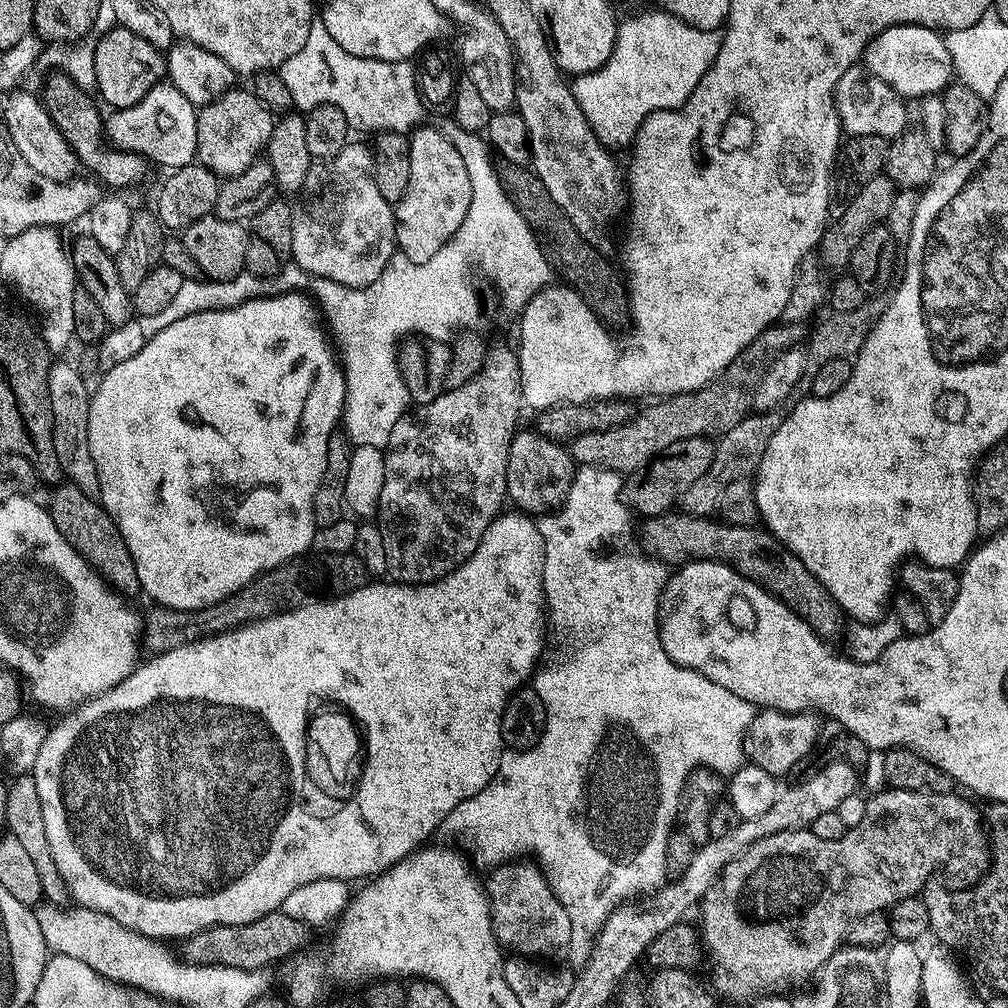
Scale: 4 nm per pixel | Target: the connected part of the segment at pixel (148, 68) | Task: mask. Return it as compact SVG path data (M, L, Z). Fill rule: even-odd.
M115 26L95 41L94 74L95 91L100 91L99 99L109 104L109 109L119 110L134 106L156 84L166 76L166 60L161 49L150 46L146 38L130 34L130 30Z

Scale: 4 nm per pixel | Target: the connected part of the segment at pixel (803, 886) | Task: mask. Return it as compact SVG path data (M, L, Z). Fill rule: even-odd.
M885 787L883 792L869 795L865 799L866 814L862 814L862 822L858 822L858 826L848 829L848 833L838 842L822 842L822 838L814 838L814 834L810 830L779 832L778 834L770 834L761 840L755 840L755 848L752 848L743 859L737 860L736 864L732 864L712 895L707 894L707 903L699 903L698 905L698 912L700 912L698 940L704 952L711 949L713 953L712 965L710 965L713 990L718 995L733 1000L736 1004L744 1004L747 1000L755 1002L788 994L791 988L806 983L808 979L811 981L819 973L820 967L845 943L848 927L858 918L862 918L862 914L891 909L892 905L902 898L923 893L926 885L931 881L928 879L935 872L942 871L943 868L945 874L953 880L951 883L955 887L971 888L990 867L990 841L982 827L981 813L972 809L971 802L973 803L973 801L971 799L968 799L969 801L963 800L962 797L956 795L952 792L934 794L933 792L915 792L914 790Z

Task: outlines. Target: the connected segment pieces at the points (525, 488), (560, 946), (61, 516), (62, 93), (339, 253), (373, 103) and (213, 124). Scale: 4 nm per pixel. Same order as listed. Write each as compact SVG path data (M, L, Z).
M529 430L517 431L510 442L506 462L507 499L528 514L548 514L559 509L568 496L574 475L572 453L563 443Z
M513 858L496 865L487 876L488 916L501 949L548 962L555 961L555 956L563 957L570 946L570 917L558 902L543 867L528 858Z
M69 482L55 485L51 492L52 497L46 501L46 507L54 526L58 526L62 538L66 538L66 542L70 542L70 546L74 546L78 554L82 554L84 561L101 579L108 581L118 592L139 593L141 586L138 582L138 570L134 570L134 558L130 558L130 550L126 550L126 542L114 518L110 518L107 510L100 505L99 499L87 497L76 484Z
M67 71L56 72L44 84L42 91L42 103L44 110L50 114L54 126L66 138L66 142L72 148L79 167L84 168L101 185L109 184L112 188L128 188L144 176L145 157L137 152L126 152L123 148L113 146L106 135L106 120L96 113L97 101L87 96L85 89L76 83L75 79Z
M356 142L349 143L333 160L314 162L297 203L292 210L292 260L302 266L309 276L330 278L347 288L370 286L386 270L392 256L397 255L396 213L372 180L372 157L369 149Z
M319 18L312 21L306 46L298 54L290 54L278 71L297 109L317 108L319 104L338 106L346 114L349 129L361 128L369 134L407 133L421 123L422 97L416 86L415 67L407 60L371 60L342 50Z
M233 86L203 105L196 114L196 160L218 178L242 174L267 149L274 123L273 113L251 92Z

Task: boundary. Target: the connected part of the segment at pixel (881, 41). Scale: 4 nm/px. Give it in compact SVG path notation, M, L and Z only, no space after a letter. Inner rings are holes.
M895 24L869 44L862 57L862 63L886 86L890 86L899 96L923 98L943 93L953 83L950 50L945 37L939 31L924 28L920 24Z

